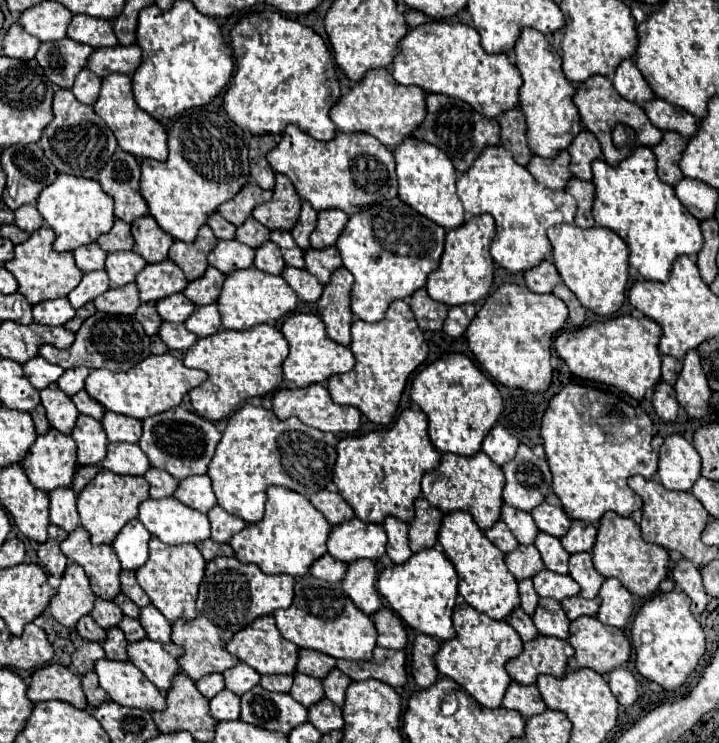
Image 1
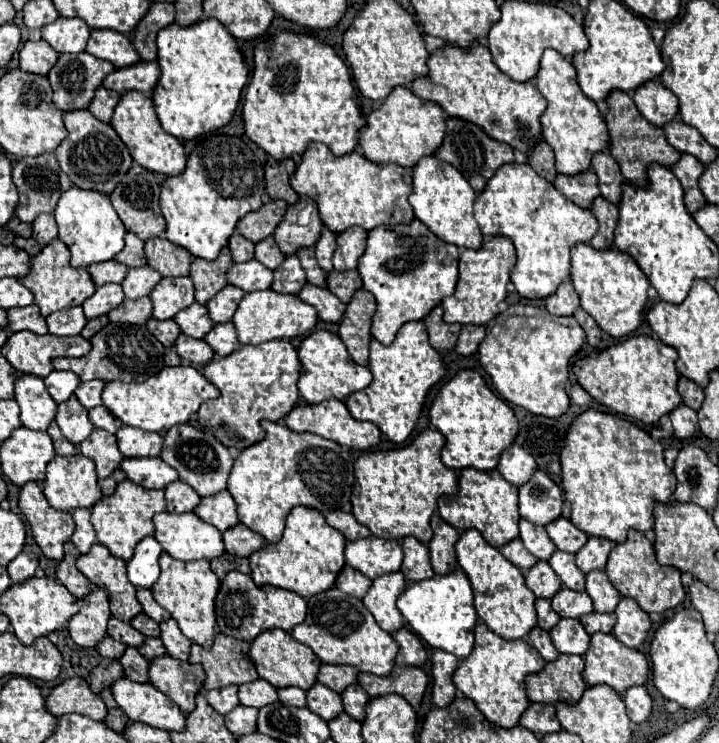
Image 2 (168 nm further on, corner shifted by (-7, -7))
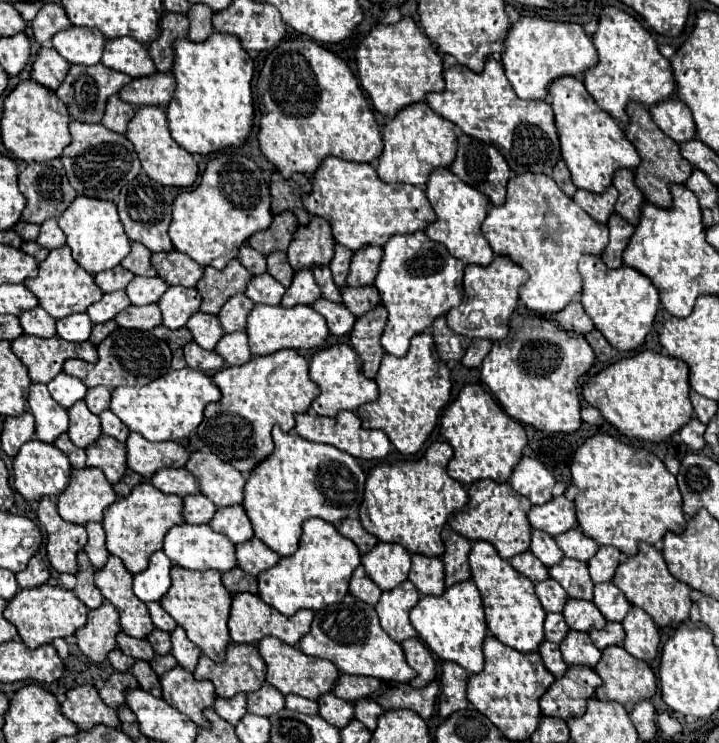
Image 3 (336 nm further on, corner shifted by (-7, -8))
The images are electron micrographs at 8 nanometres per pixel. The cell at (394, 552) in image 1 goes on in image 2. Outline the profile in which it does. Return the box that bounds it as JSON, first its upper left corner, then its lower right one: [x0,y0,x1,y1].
[401,538,433,582]

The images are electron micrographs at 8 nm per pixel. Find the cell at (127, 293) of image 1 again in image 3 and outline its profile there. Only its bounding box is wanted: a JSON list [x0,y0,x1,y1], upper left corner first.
[115,303,161,329]

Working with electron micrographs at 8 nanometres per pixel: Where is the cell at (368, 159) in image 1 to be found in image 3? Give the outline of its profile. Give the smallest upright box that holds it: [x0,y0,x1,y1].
[303,157,433,251]

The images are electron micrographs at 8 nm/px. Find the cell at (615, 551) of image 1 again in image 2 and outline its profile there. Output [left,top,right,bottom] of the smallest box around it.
[605,530,685,614]

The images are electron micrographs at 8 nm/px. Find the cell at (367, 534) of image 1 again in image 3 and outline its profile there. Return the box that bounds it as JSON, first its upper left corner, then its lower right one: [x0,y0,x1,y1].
[361,543,411,591]

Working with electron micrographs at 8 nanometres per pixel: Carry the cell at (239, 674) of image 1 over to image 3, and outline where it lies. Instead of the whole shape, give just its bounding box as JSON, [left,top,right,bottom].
[247,683,285,717]

